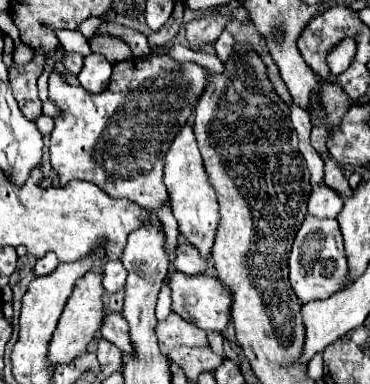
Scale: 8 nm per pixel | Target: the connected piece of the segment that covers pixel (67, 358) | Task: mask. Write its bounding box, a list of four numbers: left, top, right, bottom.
[48,272,104,364]

